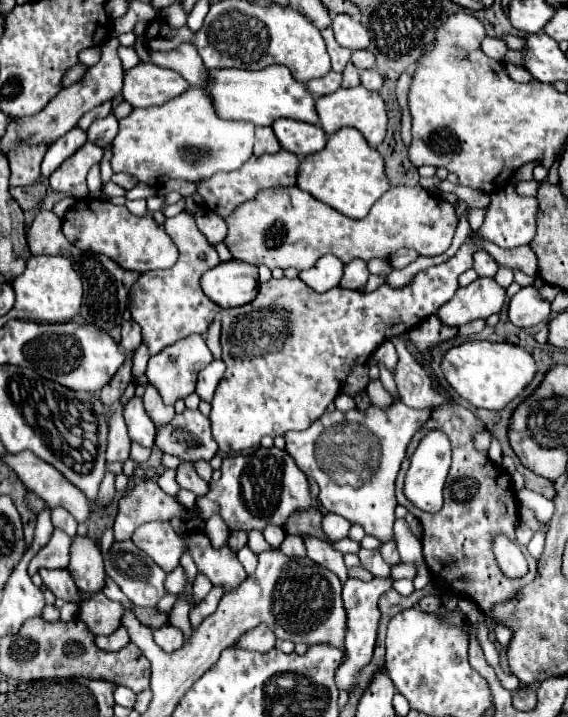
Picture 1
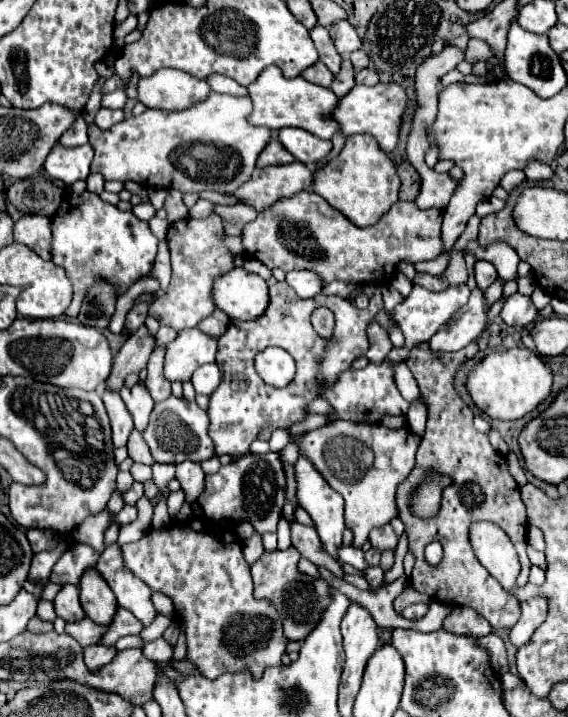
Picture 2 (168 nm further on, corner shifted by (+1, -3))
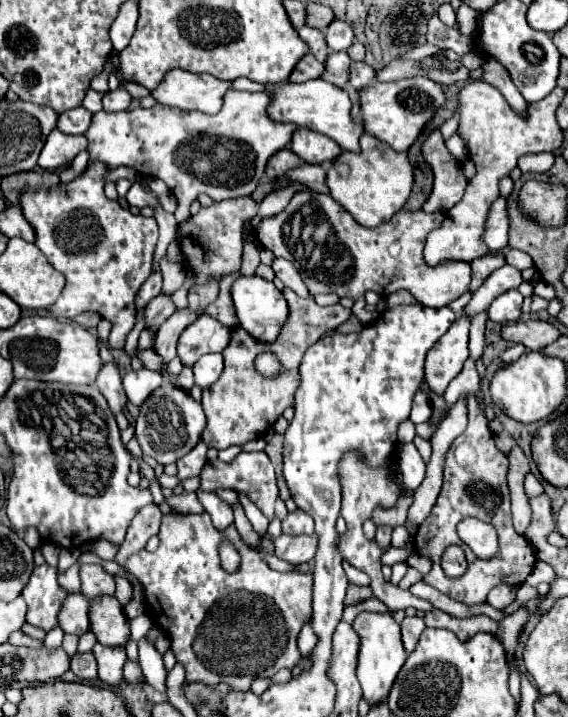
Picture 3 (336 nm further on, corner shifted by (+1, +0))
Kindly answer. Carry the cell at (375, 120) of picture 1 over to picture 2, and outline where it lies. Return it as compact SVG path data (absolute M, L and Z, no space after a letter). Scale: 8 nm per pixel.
M376 84L376 86L354 86L344 98L342 104L334 110L334 118L340 124L340 130L350 134L372 134L384 152L392 152L398 144L402 114L408 106L408 94L400 84Z

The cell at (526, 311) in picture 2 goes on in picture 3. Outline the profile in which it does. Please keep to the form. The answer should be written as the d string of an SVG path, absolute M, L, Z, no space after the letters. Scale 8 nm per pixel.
M518 289L506 291L498 295L496 301L492 301L492 305L488 307L488 317L496 323L518 321L522 317L522 301L524 297L518 293Z

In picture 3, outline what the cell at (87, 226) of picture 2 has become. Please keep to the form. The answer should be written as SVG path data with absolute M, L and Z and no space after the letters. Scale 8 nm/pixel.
M94 163L90 165L80 177L72 183L60 183L50 191L34 191L26 189L22 193L22 211L24 217L36 229L36 247L46 255L50 265L66 275L66 287L60 299L48 309L54 317L72 319L84 311L98 311L102 317L112 321L112 331L108 343L112 349L124 347L126 335L136 325L136 307L134 297L142 283L152 273L152 255L158 241L158 225L154 217L132 215L128 209L122 209L118 201L110 201L104 195L104 181L102 175L106 165Z

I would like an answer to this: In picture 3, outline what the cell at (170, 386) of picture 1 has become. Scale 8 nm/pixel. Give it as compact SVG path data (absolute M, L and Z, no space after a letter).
M210 315L198 317L194 325L186 327L186 333L178 339L178 357L184 367L192 367L202 355L218 353L228 345L230 329L212 319Z

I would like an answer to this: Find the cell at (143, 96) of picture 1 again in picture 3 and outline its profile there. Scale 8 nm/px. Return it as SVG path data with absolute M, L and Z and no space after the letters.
M172 69L152 91L152 97L176 109L196 109L204 113L218 113L222 97L230 89L230 81L222 81L210 75L196 75L184 69Z

